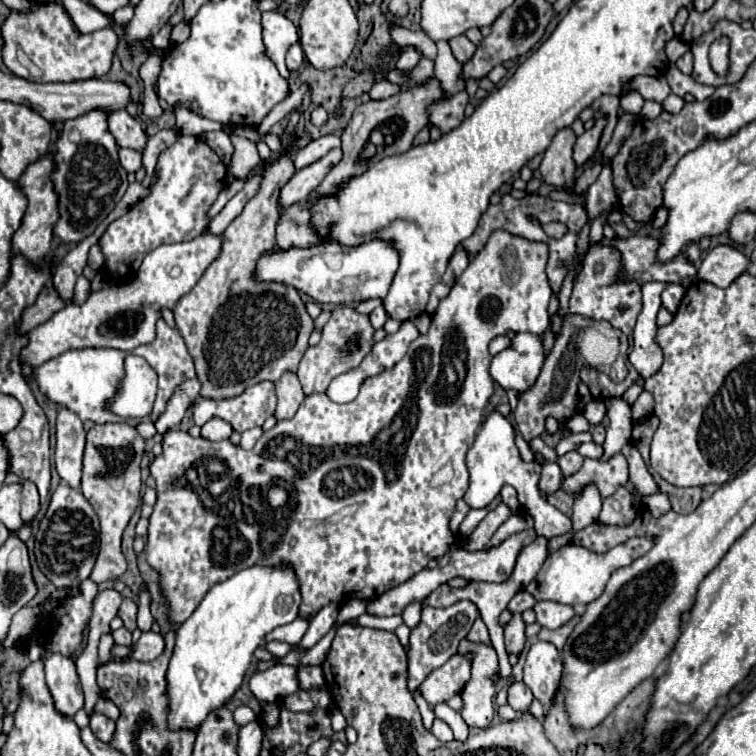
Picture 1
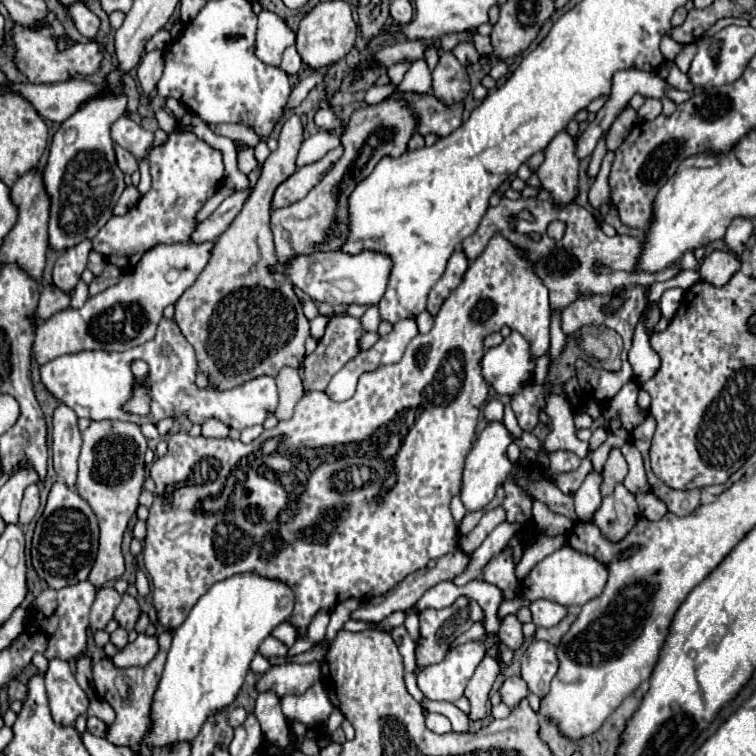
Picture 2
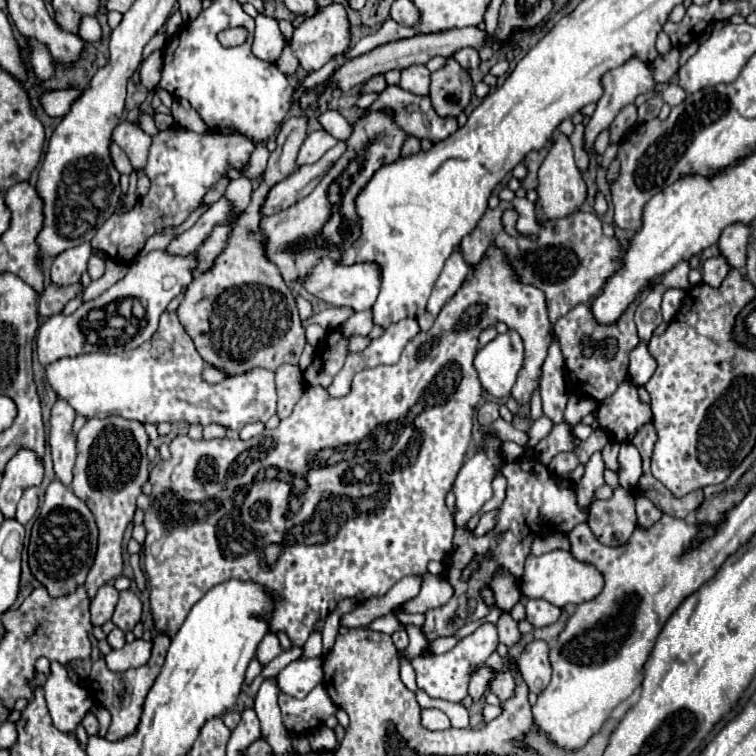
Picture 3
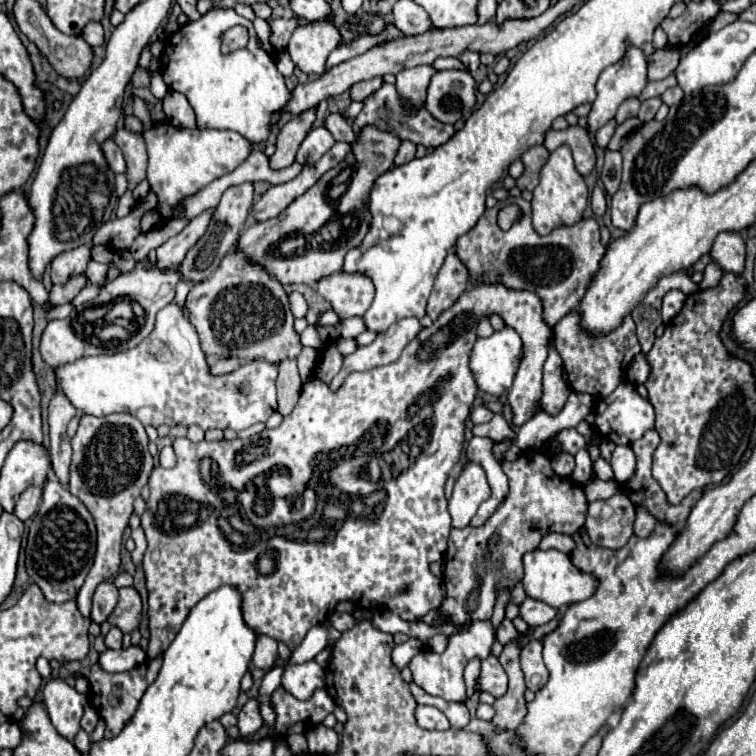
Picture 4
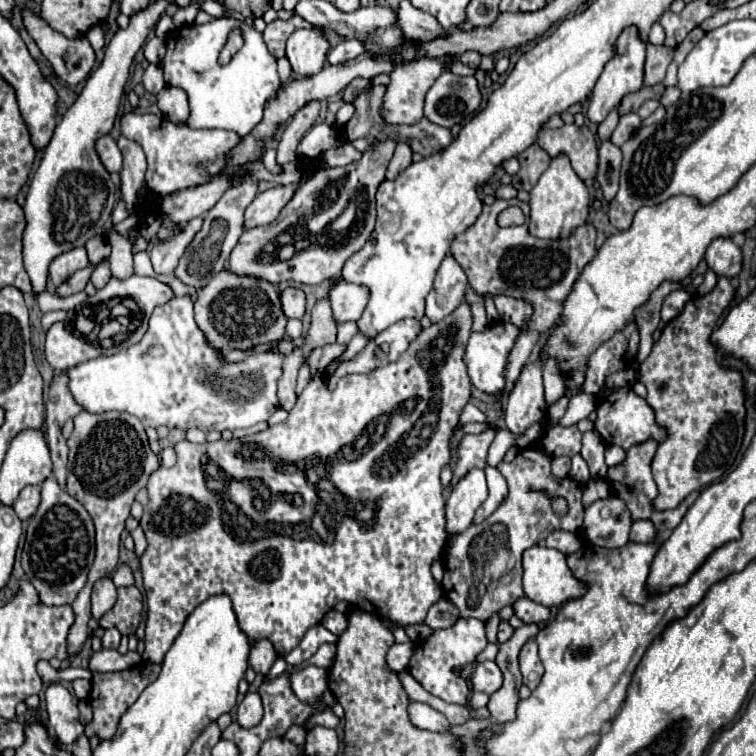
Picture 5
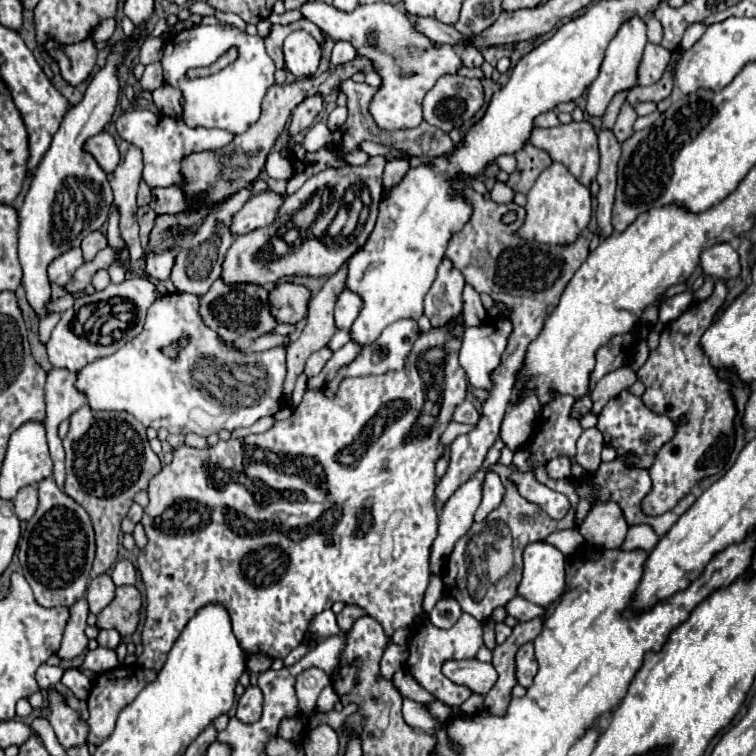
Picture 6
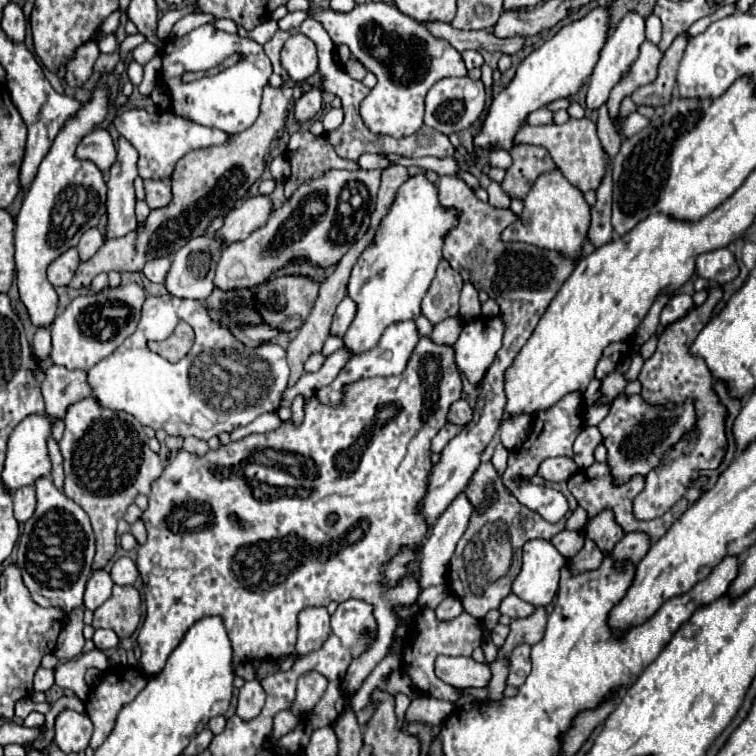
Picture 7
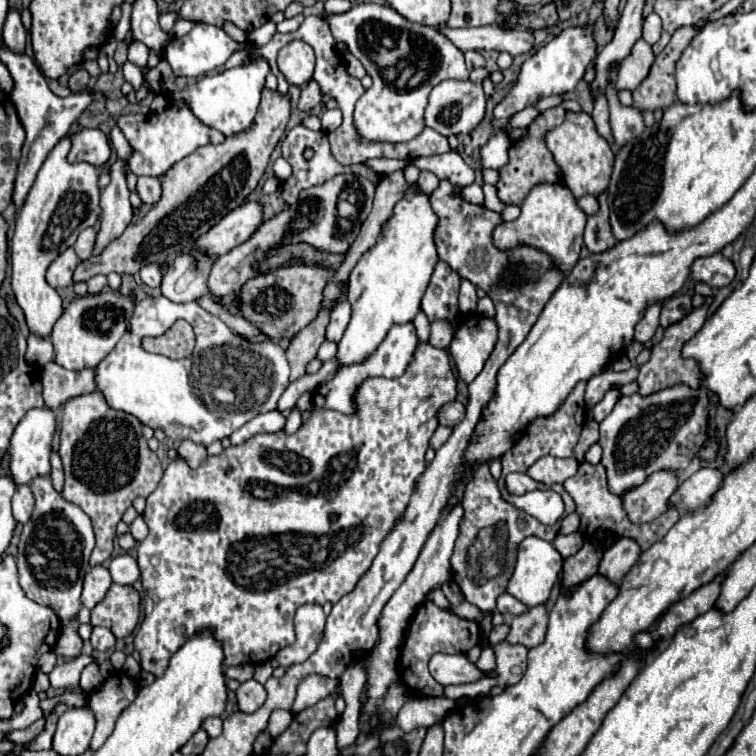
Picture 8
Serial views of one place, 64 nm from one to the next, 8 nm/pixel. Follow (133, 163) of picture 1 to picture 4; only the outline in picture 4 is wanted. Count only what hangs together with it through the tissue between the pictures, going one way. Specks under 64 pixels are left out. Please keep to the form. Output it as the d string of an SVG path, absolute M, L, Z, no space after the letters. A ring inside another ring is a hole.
M112 138L102 144L102 150L104 150L104 154L106 154L106 160L108 160L110 168L112 168L116 174L126 172L126 160L124 160L120 148L116 146L116 142L114 142Z

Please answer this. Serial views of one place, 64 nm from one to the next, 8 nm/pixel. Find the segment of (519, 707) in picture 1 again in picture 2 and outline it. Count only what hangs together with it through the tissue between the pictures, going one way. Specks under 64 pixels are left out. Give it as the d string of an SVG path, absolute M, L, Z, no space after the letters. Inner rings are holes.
M512 676L502 684L500 694L502 694L502 702L508 704L510 708L514 708L514 706L520 704L520 700L528 698L530 690L528 690L528 686L524 684L524 680L520 676Z

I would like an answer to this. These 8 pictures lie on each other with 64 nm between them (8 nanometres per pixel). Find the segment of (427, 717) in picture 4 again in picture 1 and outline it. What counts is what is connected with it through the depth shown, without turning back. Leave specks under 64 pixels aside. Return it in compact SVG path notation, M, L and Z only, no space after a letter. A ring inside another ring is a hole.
M438 718L434 720L432 734L434 734L438 740L442 740L442 742L452 742L452 740L454 740L450 726L448 726L448 724L444 724L444 722L442 722L442 720L438 720Z

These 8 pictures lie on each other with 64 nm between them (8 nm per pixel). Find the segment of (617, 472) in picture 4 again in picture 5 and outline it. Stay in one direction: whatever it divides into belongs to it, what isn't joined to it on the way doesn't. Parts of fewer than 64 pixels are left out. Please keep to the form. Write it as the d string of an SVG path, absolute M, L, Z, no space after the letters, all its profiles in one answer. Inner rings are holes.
M610 446L610 448L606 450L606 464L608 464L610 468L620 466L624 460L626 460L626 450L624 450L624 448L620 448L620 446Z

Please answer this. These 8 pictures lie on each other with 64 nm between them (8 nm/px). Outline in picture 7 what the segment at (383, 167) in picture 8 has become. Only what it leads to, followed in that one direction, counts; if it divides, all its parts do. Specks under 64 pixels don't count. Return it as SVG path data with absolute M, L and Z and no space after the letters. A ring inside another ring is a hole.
M362 154L358 158L358 164L360 168L386 168L390 162L378 154Z

